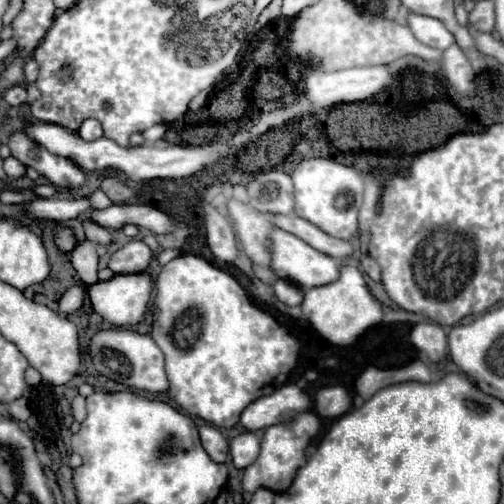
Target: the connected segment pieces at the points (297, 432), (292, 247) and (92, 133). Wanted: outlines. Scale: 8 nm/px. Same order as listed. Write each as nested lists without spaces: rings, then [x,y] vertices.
[[[313,411],[299,413],[295,419],[291,419],[287,423],[269,427],[261,439],[259,457],[255,459],[255,463],[245,467],[245,471],[243,471],[243,489],[247,493],[257,491],[259,487],[267,487],[277,493],[285,491],[285,487],[289,487],[289,483],[293,481],[295,471],[307,463],[305,449],[307,449],[309,441],[319,433],[319,427],[321,427],[321,421]]]
[[[273,229],[271,243],[273,243],[273,267],[271,269],[281,279],[295,281],[303,291],[321,287],[321,285],[329,285],[339,279],[339,265],[335,263],[335,259],[325,253],[319,253],[317,249],[309,247],[305,241],[297,239],[295,235],[289,235],[287,231],[281,231],[281,229]]]
[[[87,119],[83,121],[81,129],[79,129],[79,137],[85,139],[85,141],[95,141],[99,137],[103,137],[103,129],[101,129],[101,123],[97,119]]]

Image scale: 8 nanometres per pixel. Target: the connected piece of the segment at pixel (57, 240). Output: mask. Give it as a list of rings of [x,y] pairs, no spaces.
[[[55,225],[53,227],[53,243],[61,253],[69,253],[75,247],[75,233],[67,225]]]

